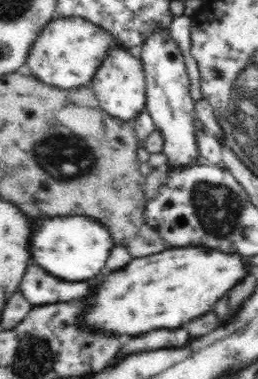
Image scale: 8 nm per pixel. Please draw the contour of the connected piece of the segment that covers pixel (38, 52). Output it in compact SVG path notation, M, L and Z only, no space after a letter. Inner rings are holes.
M83 17L54 19L32 43L24 67L28 69L28 74L48 85L62 89L80 87L91 83L98 65L102 63L102 57L106 57L106 51L111 48L110 45L122 46L107 31Z

